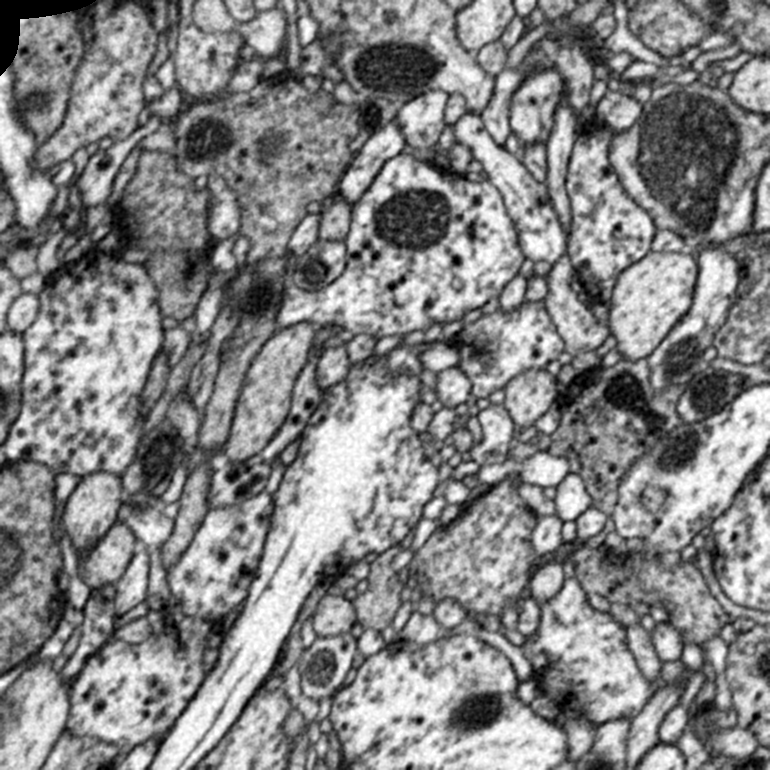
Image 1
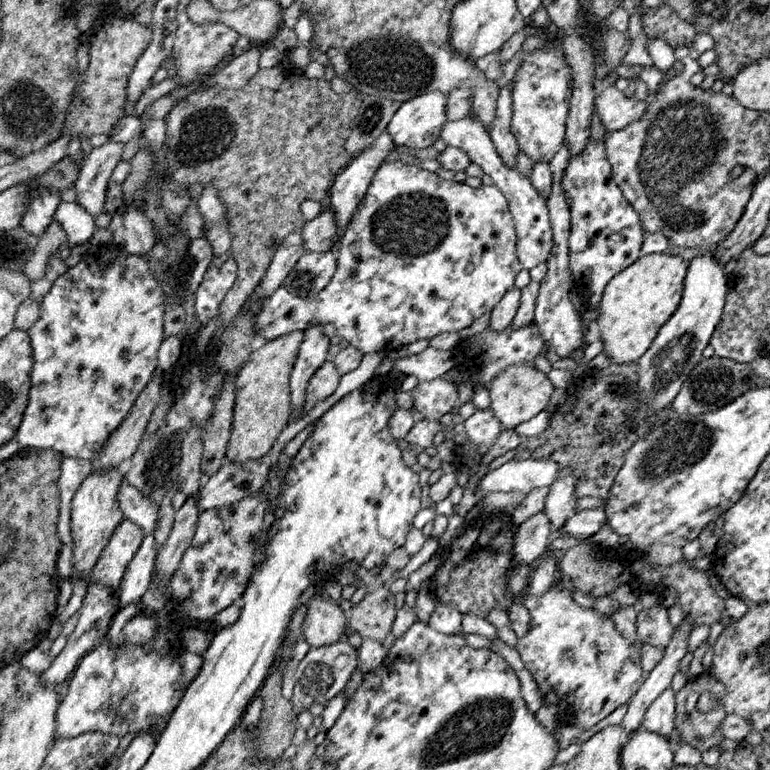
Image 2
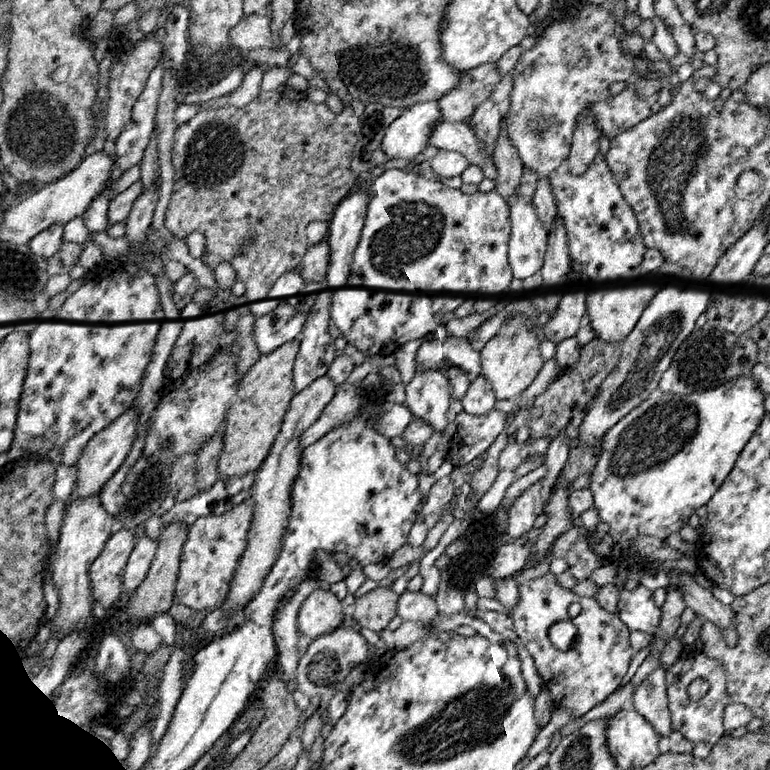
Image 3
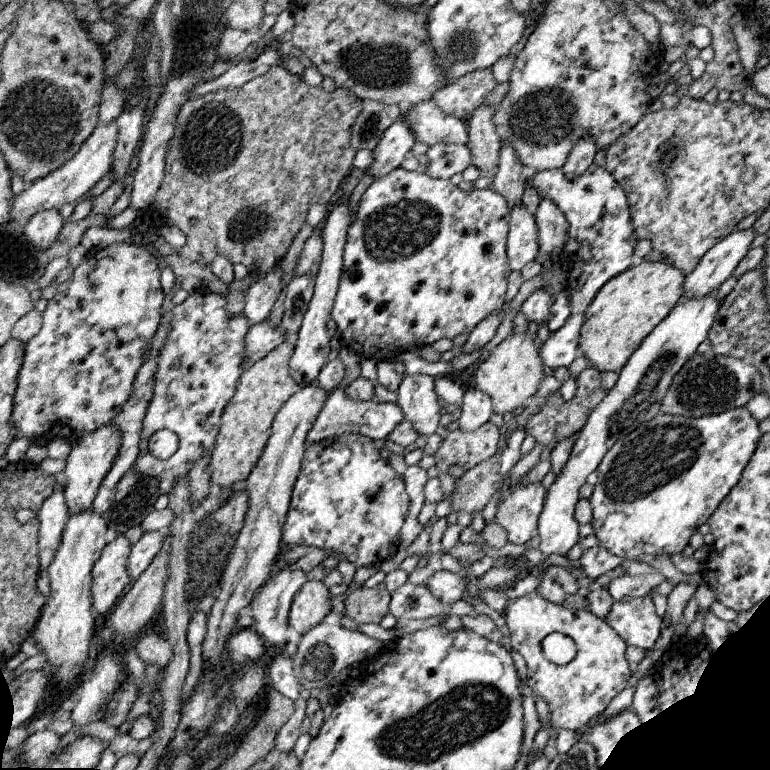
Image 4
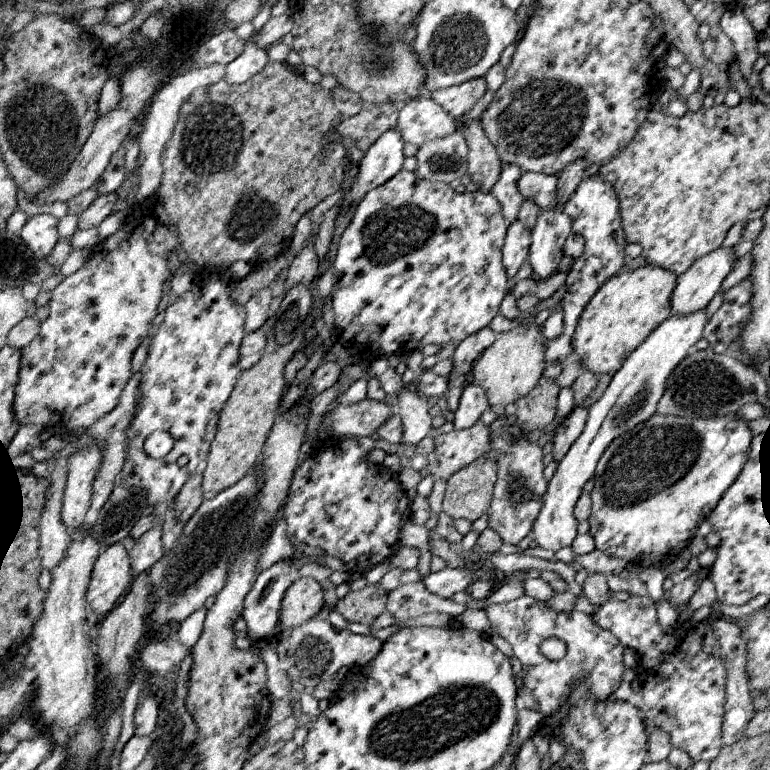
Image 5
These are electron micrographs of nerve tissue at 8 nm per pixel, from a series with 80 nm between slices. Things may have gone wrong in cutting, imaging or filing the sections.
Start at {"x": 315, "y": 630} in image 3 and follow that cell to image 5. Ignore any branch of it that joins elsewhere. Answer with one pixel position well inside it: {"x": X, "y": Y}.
{"x": 303, "y": 601}

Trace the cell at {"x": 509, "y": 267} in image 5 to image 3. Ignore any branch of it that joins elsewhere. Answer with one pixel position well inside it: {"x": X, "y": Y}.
{"x": 530, "y": 239}

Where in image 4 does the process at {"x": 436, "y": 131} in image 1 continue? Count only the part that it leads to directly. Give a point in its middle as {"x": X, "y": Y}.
{"x": 389, "y": 155}

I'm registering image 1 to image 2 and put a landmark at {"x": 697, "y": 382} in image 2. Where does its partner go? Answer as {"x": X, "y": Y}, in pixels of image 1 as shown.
{"x": 693, "y": 388}

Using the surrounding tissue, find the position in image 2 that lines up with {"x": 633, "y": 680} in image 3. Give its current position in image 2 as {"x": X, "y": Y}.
{"x": 635, "y": 696}

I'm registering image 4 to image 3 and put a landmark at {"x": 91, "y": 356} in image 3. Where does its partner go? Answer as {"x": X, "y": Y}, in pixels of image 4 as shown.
{"x": 90, "y": 360}

